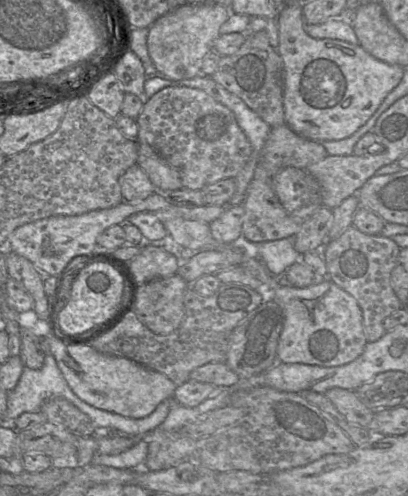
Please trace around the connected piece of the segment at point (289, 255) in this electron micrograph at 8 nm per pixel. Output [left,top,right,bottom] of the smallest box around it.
[251,236,302,277]

